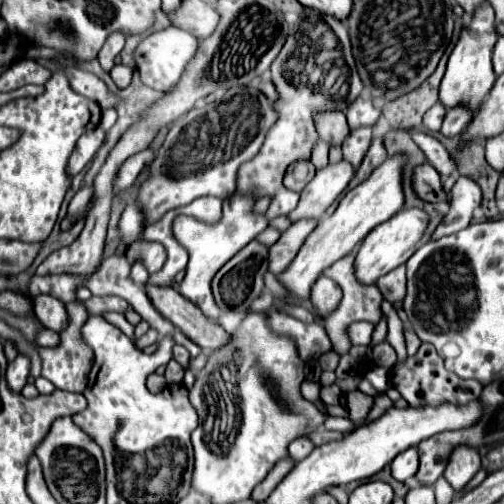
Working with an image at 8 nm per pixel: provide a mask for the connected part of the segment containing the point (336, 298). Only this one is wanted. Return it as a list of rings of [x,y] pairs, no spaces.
[[[317,279],[311,289],[311,303],[313,303],[315,319],[319,319],[319,321],[327,319],[327,315],[331,315],[337,309],[341,297],[343,297],[343,293],[341,293],[339,285],[335,285],[335,281]]]

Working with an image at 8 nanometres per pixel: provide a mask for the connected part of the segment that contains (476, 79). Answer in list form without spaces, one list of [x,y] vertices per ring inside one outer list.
[[[483,3],[471,17],[471,21],[467,21],[453,53],[449,55],[449,63],[447,63],[447,71],[445,77],[439,85],[439,103],[445,109],[453,109],[459,107],[459,103],[465,109],[477,111],[477,107],[483,103],[483,99],[487,97],[489,89],[495,83],[495,73],[493,73],[493,65],[491,65],[491,51],[493,45],[497,41],[497,33],[495,33],[495,13],[489,7],[489,3]]]

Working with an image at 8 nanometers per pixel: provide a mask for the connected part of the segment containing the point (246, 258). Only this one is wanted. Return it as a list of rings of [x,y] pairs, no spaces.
[[[251,241],[239,253],[235,253],[235,257],[231,257],[231,261],[227,261],[227,265],[219,269],[219,273],[215,273],[215,281],[211,281],[211,291],[219,309],[247,311],[251,307],[253,299],[257,299],[263,291],[263,273],[267,271],[267,253],[269,249],[265,245],[261,245],[259,241]]]

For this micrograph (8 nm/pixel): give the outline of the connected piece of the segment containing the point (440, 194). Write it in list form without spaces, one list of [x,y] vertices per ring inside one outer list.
[[[429,163],[417,165],[413,169],[411,183],[413,183],[413,191],[415,191],[415,195],[419,199],[429,201],[429,203],[447,201],[447,195],[445,195],[443,185],[441,185],[441,177],[439,177],[439,173]]]

